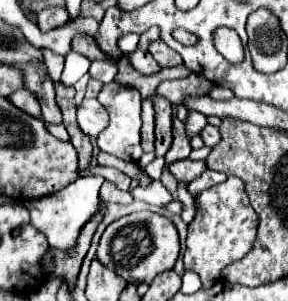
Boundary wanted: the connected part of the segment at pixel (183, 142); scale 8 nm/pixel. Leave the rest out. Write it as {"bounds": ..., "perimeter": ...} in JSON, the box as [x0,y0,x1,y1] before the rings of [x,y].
{"bounds":[165,119,191,165],"perimeter":[[[173,119],[173,145],[165,155],[165,163],[171,165],[175,161],[187,159],[191,153],[191,145],[189,145],[189,137],[185,133],[185,125],[179,119]]]}

